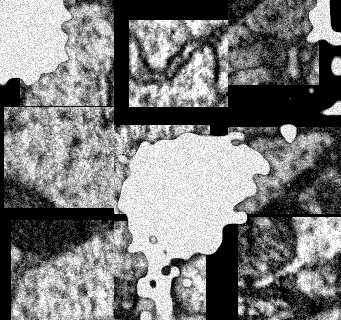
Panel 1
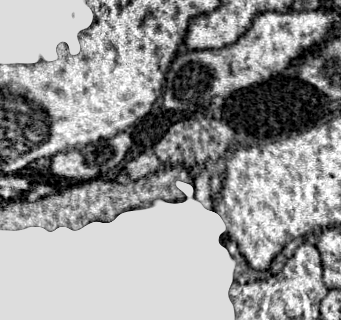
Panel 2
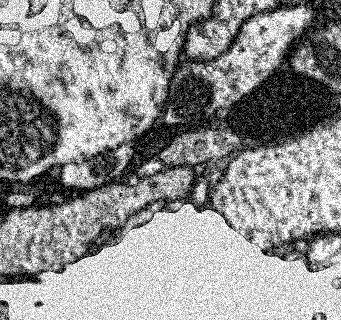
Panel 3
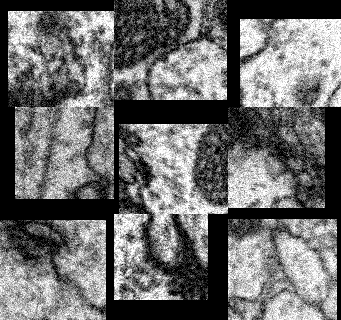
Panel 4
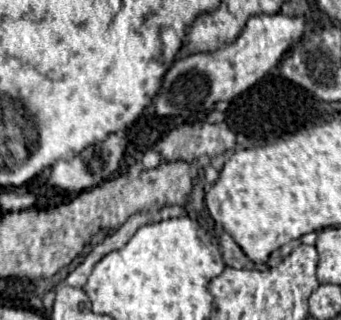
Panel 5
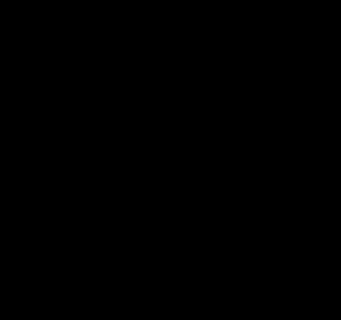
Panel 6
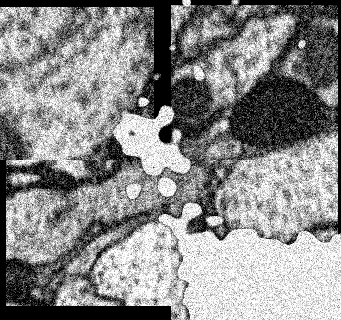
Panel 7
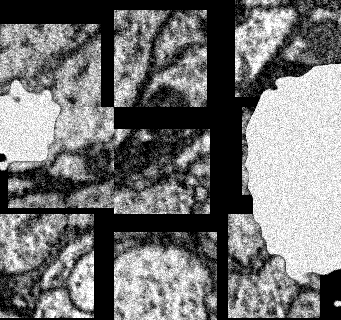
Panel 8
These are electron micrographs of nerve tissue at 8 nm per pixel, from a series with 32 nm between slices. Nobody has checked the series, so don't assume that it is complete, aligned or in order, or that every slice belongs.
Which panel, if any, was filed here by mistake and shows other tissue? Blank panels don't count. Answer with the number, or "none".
4

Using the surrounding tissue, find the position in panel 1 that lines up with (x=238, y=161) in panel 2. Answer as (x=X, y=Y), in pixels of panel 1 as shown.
(x=27, y=277)

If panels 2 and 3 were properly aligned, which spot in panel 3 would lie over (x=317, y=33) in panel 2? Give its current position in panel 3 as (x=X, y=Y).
(x=307, y=24)

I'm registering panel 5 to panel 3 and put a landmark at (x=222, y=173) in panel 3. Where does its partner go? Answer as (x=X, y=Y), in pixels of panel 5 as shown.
(x=217, y=175)

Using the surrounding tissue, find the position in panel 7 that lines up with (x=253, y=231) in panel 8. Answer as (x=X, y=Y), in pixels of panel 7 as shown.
(x=271, y=233)

